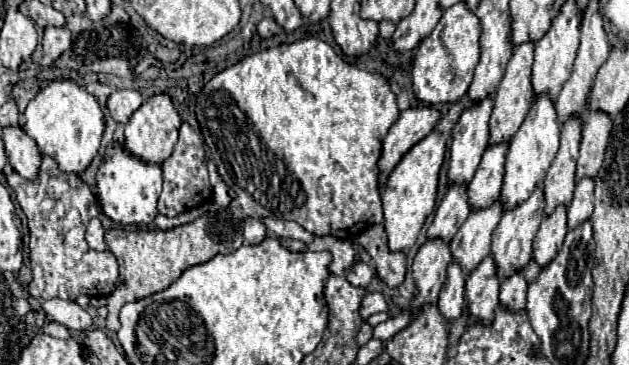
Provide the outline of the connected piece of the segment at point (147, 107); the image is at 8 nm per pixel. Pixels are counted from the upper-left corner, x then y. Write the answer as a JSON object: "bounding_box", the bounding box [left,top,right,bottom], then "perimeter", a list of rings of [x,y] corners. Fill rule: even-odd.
{"bounding_box":[125,94,181,164],"perimeter":[[[155,94],[149,100],[145,100],[125,124],[125,148],[145,162],[161,164],[171,156],[175,148],[179,126],[181,126],[181,116],[177,114],[171,98],[167,94]]]}

